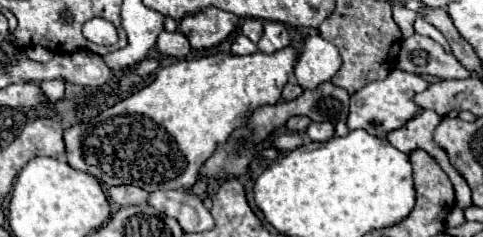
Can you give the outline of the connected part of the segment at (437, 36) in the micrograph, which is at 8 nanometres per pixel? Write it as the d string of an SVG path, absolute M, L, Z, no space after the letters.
M418 16L418 18L416 18L416 22L414 22L414 30L416 30L420 36L430 36L432 40L440 42L440 44L448 50L448 42L446 42L446 38L440 34L440 30L436 30L432 24L424 22L420 16Z

